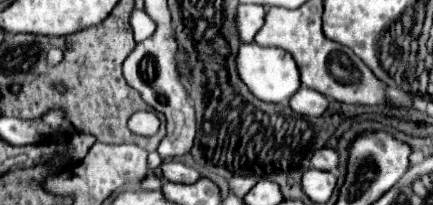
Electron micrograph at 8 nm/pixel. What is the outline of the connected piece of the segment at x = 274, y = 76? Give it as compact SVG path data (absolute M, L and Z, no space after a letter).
M254 42L240 46L238 72L240 72L240 78L244 80L244 84L250 88L250 92L256 98L260 98L264 102L274 102L274 104L288 104L290 98L298 92L298 88L302 84L300 72L298 72L298 66L296 66L292 54L288 54L282 48L262 48Z

